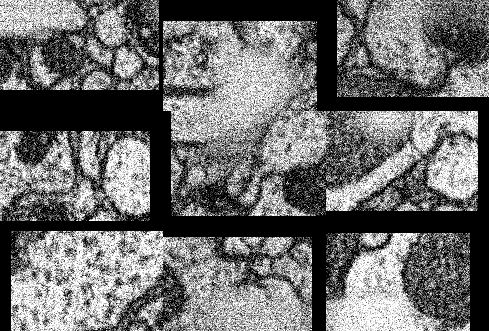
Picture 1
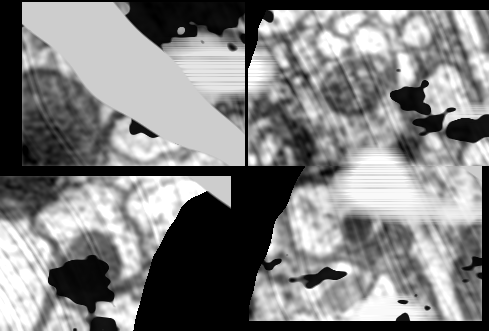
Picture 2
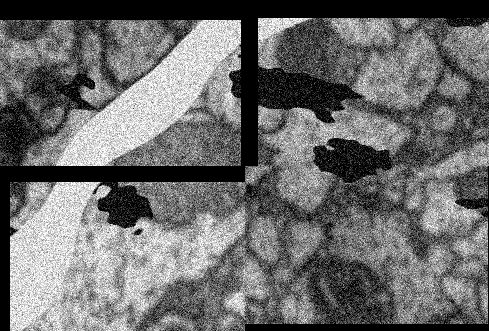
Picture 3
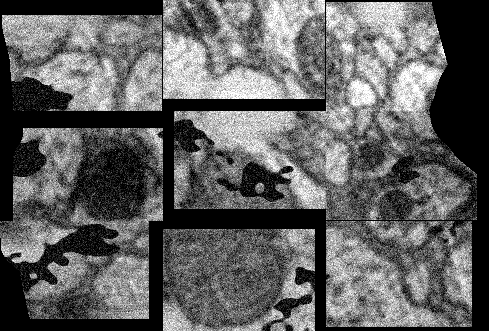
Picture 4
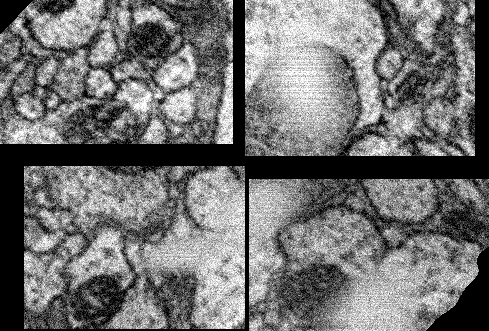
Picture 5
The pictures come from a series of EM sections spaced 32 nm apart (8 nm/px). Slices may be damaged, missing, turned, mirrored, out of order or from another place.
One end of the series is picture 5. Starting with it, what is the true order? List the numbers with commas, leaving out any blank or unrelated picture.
5, 1, 2, 4, 3

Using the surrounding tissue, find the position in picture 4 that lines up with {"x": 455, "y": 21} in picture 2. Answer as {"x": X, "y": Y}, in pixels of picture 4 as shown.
{"x": 298, "y": 166}

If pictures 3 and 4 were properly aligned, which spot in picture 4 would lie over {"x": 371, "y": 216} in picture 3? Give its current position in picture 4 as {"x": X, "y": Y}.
{"x": 265, "y": 28}

